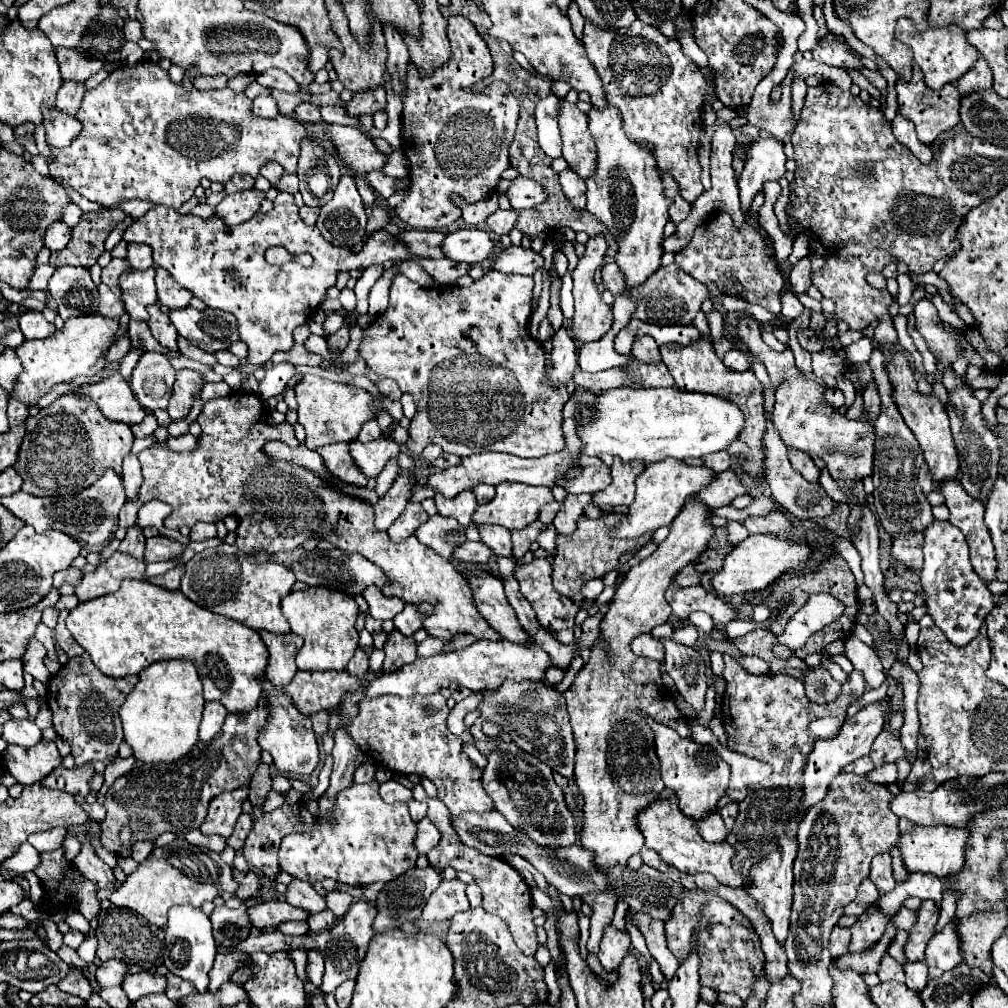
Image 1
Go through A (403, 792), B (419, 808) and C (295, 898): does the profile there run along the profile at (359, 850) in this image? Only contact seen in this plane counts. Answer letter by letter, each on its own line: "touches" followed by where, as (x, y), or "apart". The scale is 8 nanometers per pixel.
A: touches (388, 802)
B: touches (409, 814)
C: touches (303, 880)

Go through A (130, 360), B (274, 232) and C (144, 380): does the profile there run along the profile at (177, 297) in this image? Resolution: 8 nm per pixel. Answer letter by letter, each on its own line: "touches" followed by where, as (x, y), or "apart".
A: apart
B: touches (175, 279)
C: apart

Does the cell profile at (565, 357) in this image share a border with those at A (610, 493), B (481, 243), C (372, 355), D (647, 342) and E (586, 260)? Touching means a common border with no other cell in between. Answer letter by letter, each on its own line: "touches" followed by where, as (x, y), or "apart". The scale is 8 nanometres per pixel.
A: apart
B: apart
C: touches (551, 383)
D: apart
E: touches (572, 333)

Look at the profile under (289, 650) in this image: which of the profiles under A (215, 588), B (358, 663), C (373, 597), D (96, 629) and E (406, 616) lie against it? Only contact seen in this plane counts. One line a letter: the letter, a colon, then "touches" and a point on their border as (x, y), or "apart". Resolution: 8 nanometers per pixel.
A: touches (274, 632)
B: apart
C: apart
D: touches (267, 651)
E: apart

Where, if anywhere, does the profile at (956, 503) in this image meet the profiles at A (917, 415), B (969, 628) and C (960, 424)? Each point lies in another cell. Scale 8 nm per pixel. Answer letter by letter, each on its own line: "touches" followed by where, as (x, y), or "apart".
A: touches (947, 478)
B: touches (968, 550)
C: touches (967, 491)

